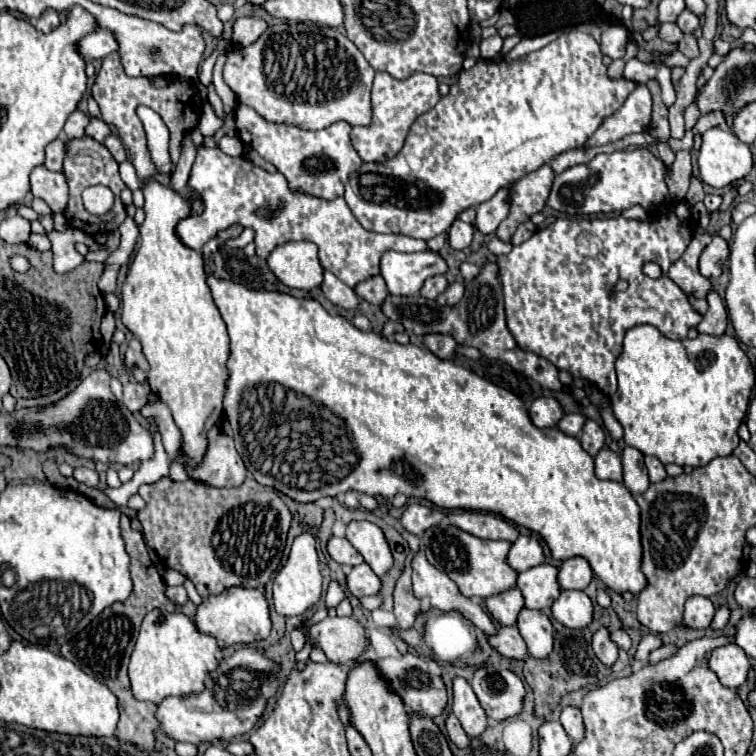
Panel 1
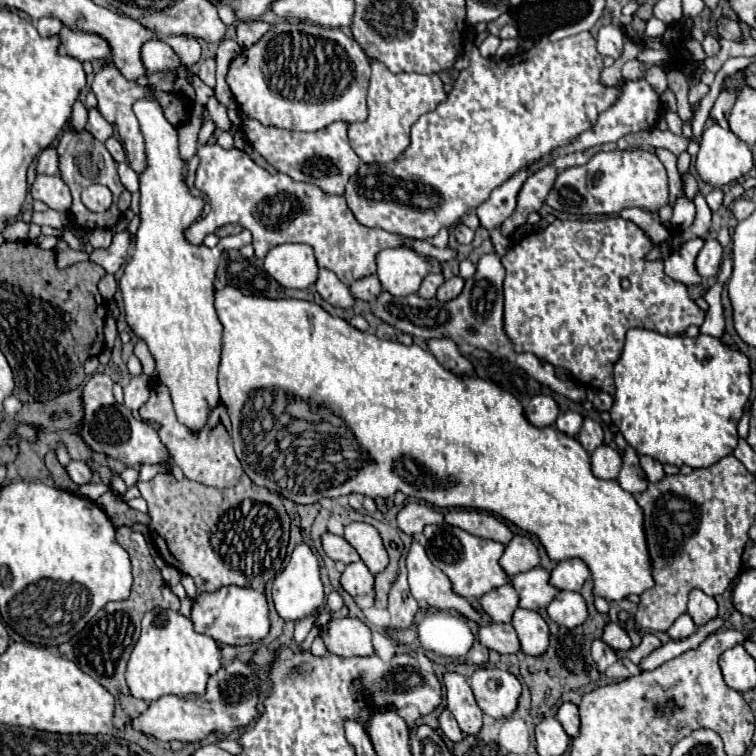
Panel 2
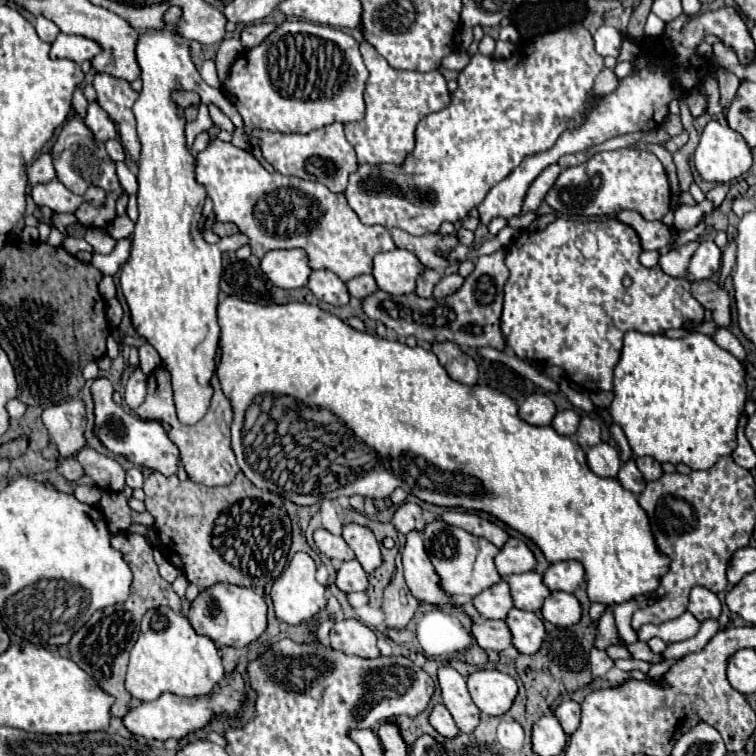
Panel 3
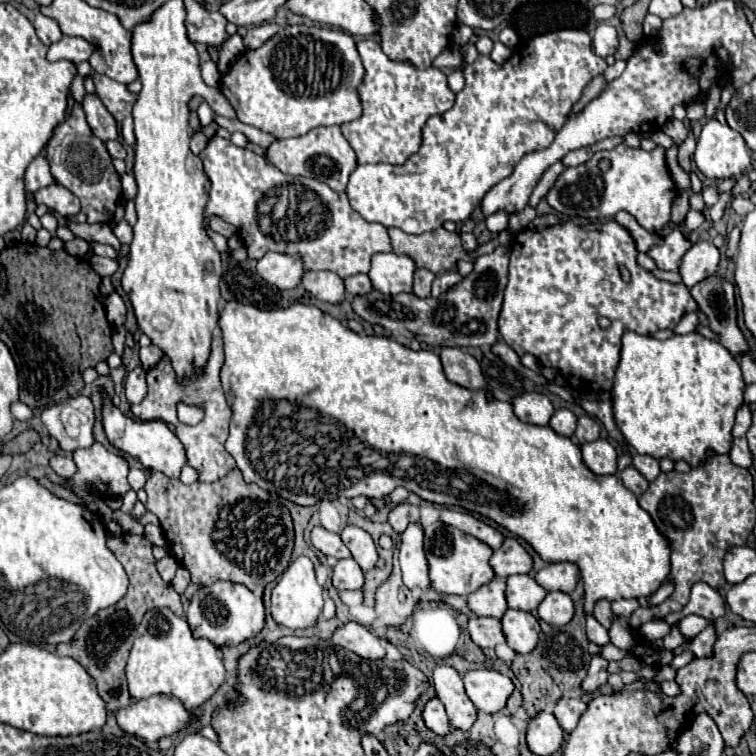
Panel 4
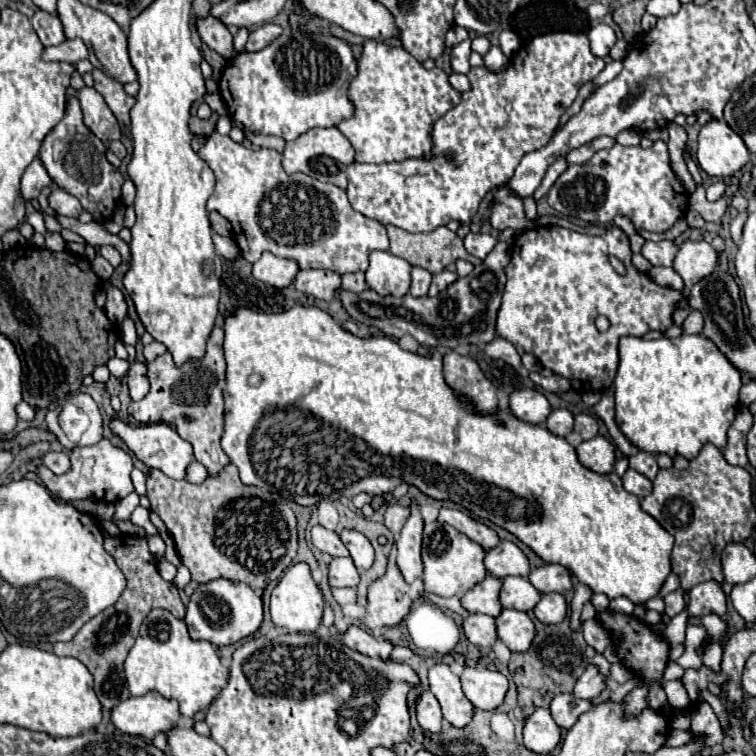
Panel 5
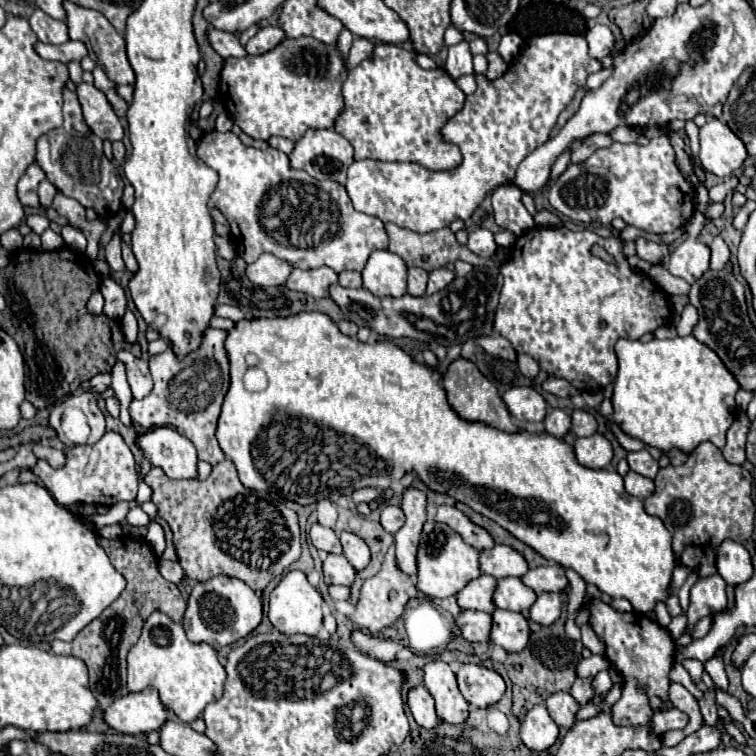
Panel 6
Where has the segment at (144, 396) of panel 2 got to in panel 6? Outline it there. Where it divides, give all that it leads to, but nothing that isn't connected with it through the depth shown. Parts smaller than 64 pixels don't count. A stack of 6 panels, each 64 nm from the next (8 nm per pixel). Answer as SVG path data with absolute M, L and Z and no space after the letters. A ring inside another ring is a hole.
M120 350L117 353L117 359L126 364L126 372L128 372L128 384L132 390L134 398L144 398L150 394L152 390L152 378L150 378L150 370L148 370L148 362L142 358L136 358L128 350Z

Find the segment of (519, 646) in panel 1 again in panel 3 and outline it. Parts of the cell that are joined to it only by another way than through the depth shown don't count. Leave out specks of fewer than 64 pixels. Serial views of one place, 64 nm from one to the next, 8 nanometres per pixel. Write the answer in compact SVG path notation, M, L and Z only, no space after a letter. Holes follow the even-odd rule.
M486 620L482 624L472 624L472 636L484 650L502 652L512 646L512 634L504 620Z

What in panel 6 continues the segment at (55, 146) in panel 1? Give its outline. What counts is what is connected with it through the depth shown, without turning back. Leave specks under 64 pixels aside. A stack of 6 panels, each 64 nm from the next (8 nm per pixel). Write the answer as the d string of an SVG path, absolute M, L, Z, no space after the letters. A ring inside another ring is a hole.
M34 162L28 166L28 170L24 172L24 176L18 182L18 198L24 206L32 206L38 208L38 184L46 180L44 170Z

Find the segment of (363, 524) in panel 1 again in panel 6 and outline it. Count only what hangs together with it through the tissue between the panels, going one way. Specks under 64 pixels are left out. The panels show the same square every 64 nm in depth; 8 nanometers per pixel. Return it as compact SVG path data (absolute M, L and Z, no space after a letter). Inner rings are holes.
M342 532L340 534L340 542L342 542L344 554L350 560L350 564L356 570L364 570L364 566L368 566L370 558L372 558L372 554L368 550L368 544L360 536L356 536L352 532Z

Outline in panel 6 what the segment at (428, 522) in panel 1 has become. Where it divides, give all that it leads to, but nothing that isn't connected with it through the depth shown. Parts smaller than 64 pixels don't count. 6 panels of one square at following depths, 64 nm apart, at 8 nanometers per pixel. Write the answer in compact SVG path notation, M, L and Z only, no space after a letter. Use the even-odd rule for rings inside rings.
M388 504L388 506L382 510L380 524L382 524L390 534L396 534L396 532L400 530L400 526L404 526L404 512L400 510L400 506Z

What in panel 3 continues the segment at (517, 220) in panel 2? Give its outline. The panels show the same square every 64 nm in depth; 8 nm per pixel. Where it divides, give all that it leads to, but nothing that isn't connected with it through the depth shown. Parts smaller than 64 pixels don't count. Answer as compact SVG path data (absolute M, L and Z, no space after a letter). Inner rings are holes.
M552 164L548 168L544 168L540 172L540 176L532 182L532 186L528 188L526 196L524 196L524 202L522 202L522 212L520 214L526 214L526 212L532 212L540 206L540 202L544 200L544 196L548 194L548 190L554 186L558 174L562 172L562 168L558 164Z

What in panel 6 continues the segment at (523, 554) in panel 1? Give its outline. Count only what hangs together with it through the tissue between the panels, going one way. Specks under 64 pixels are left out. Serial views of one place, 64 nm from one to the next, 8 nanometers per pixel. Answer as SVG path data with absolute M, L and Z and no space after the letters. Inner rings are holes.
M496 544L490 550L482 550L480 554L480 570L484 574L494 576L496 580L504 576L522 578L528 572L528 564L524 556L508 544Z

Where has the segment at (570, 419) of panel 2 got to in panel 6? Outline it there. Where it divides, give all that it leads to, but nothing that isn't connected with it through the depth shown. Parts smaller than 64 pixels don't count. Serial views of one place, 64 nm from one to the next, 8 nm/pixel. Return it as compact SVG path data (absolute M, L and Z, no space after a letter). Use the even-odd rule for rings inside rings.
M548 410L544 418L544 428L556 438L564 438L570 432L570 414L564 410Z

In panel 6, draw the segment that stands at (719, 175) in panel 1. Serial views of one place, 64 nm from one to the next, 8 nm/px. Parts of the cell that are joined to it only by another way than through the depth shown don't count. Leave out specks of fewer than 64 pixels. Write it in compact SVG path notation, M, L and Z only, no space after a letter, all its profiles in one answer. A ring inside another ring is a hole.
M708 118L700 128L700 164L704 170L726 178L748 158L744 142L720 120Z

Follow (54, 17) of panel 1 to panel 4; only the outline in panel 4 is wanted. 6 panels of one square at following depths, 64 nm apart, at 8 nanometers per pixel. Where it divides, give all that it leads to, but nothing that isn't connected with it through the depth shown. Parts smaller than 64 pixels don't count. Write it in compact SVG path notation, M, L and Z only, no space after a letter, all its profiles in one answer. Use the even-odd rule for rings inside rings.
M36 14L36 20L34 20L34 28L36 28L36 34L38 38L50 46L54 42L58 42L62 38L62 32L58 28L58 22L48 18L48 16L42 16L42 14Z

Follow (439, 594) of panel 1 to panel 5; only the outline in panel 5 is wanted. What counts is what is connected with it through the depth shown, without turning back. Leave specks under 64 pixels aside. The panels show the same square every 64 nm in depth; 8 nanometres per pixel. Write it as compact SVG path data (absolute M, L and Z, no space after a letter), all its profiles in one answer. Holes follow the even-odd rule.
M410 506L410 510L412 510L410 518L396 538L398 568L400 568L400 572L402 572L402 576L408 584L422 578L422 574L424 574L424 564L422 564L422 558L420 558L422 518L420 518L420 512L418 512L418 506Z

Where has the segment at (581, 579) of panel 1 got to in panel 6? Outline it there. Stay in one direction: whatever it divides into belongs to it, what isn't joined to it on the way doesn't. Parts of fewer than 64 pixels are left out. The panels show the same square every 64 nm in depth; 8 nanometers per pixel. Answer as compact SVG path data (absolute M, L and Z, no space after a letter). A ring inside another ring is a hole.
M558 564L538 566L534 570L528 570L522 576L522 582L530 586L536 594L542 592L564 592L568 586L568 578L564 574L564 568Z

